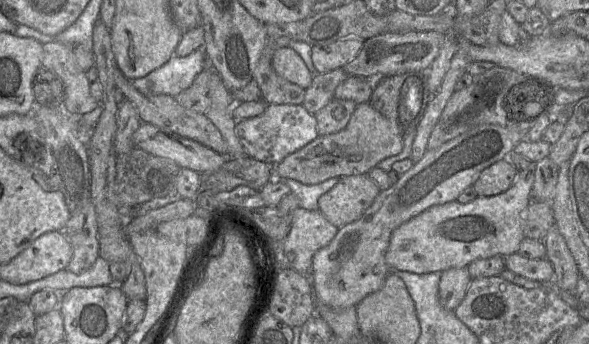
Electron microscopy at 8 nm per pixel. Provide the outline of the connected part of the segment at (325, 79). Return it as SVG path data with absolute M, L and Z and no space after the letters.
M337 68L324 74L316 74L311 85L305 89L303 107L309 113L316 114L334 98L336 87L347 77L343 68Z

